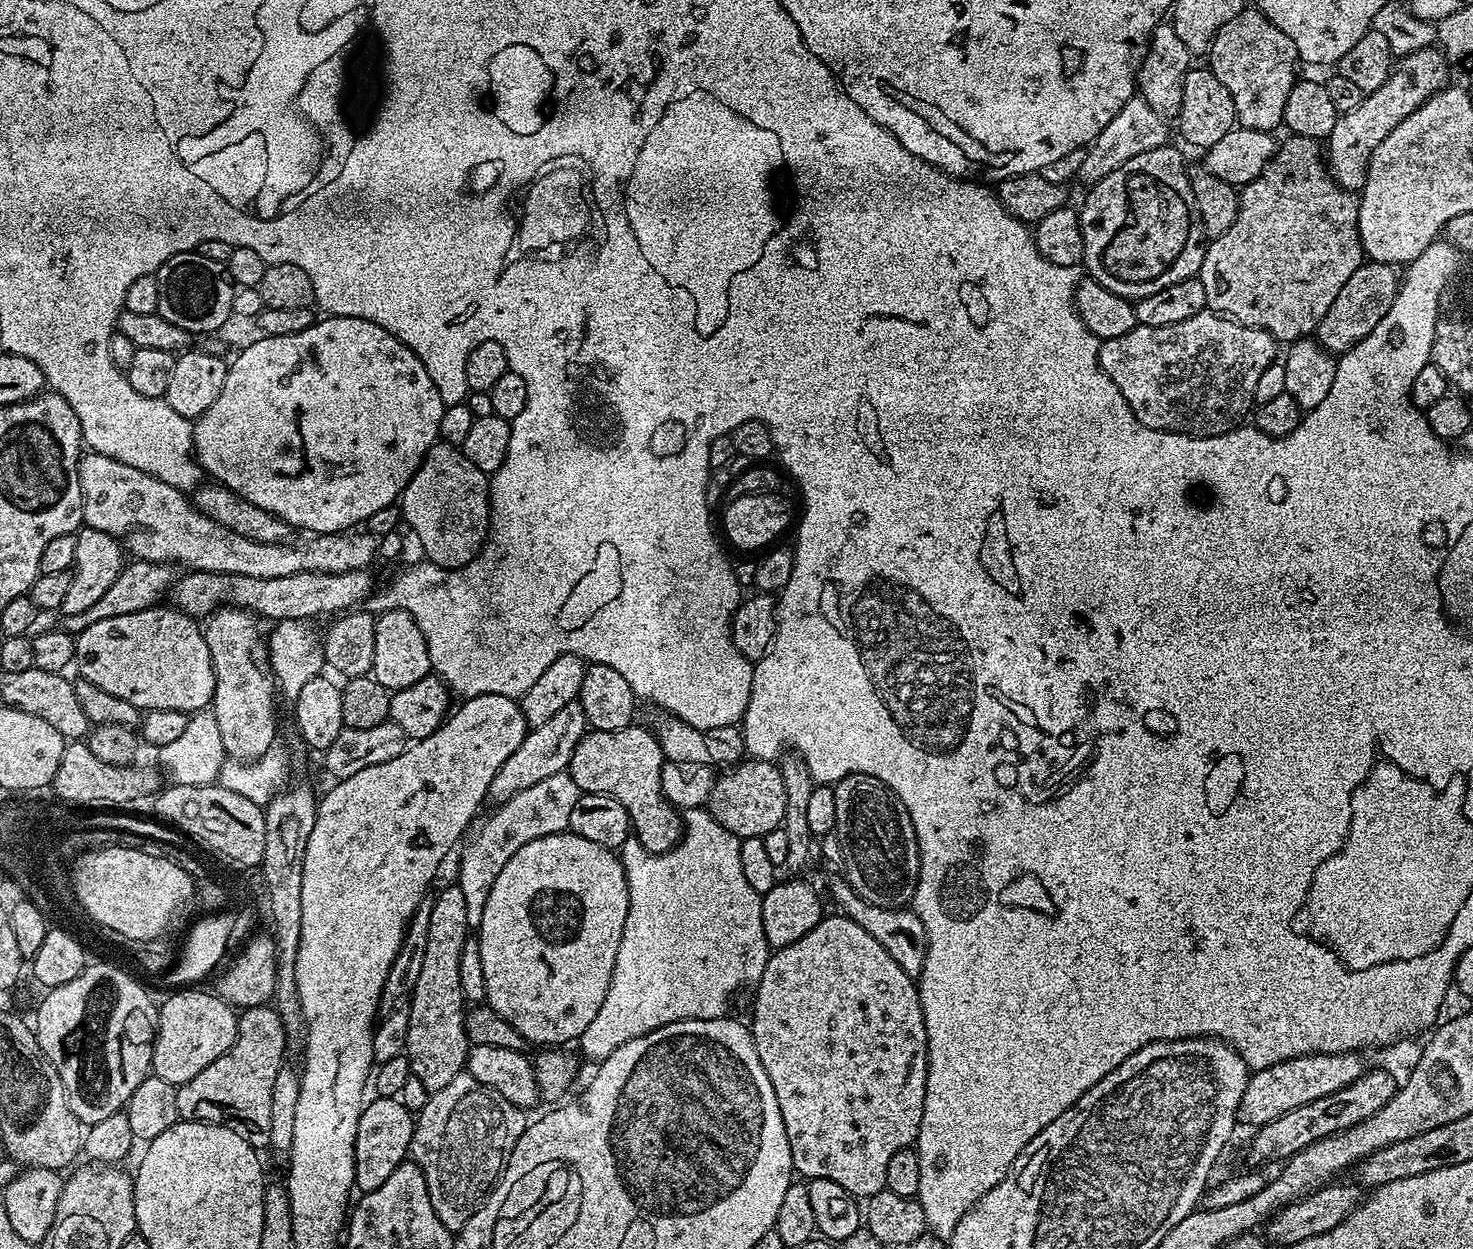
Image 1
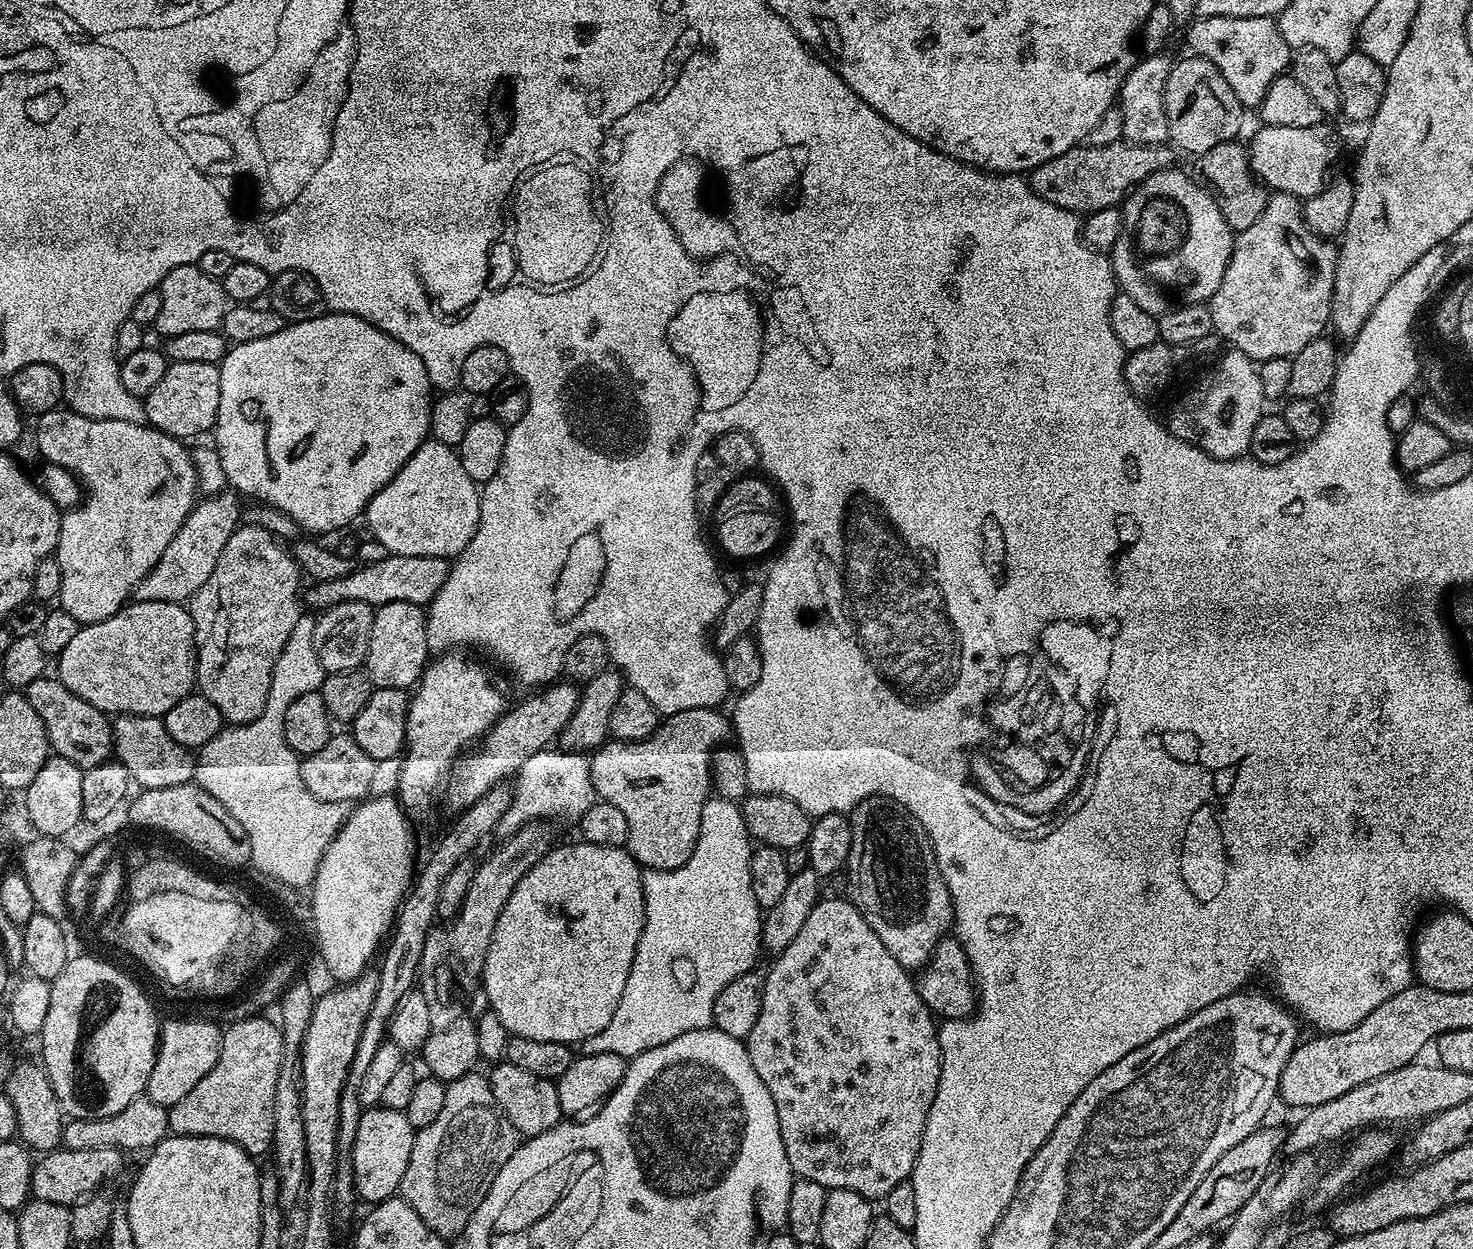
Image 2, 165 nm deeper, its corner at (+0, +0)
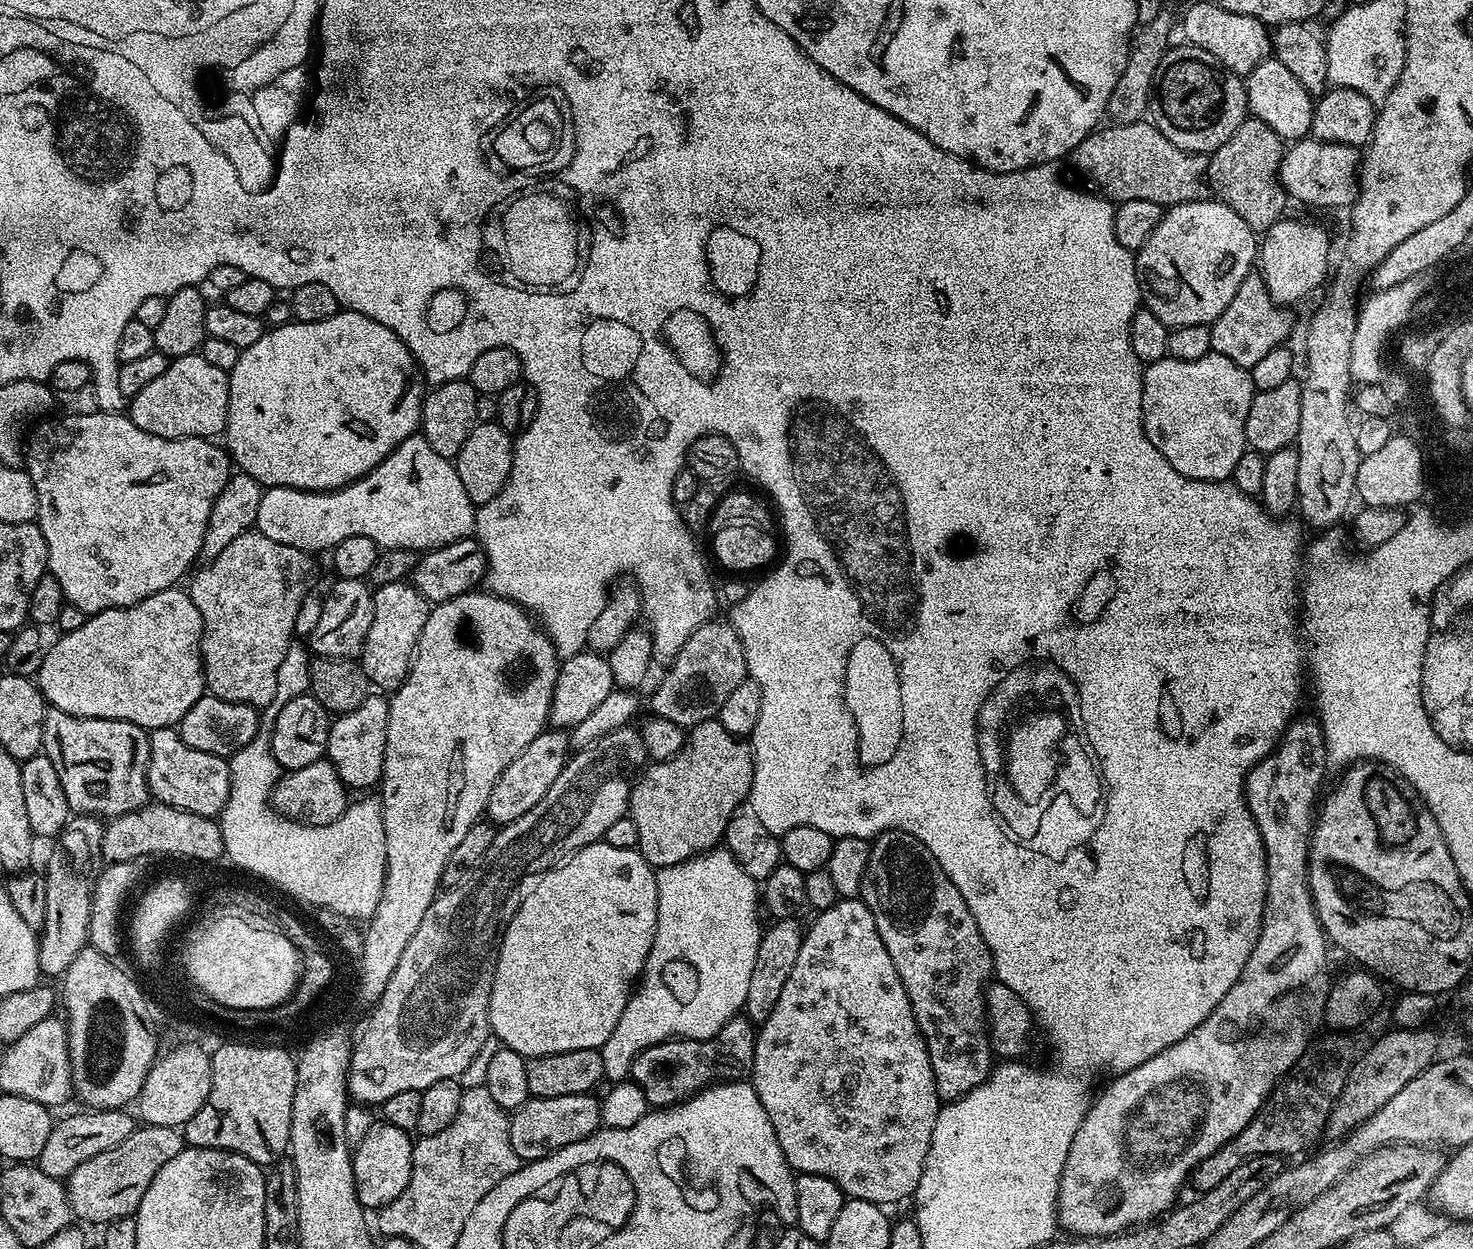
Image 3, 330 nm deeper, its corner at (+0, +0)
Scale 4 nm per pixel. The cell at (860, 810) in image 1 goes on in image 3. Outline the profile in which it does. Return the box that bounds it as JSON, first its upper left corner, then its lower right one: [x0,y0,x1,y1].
[859,828,994,1101]

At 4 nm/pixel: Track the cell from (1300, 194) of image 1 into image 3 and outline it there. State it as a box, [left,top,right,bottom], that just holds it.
[1211,274,1292,370]

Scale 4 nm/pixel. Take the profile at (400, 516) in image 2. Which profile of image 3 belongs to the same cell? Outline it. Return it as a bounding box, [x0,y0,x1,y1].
[255,434,476,554]

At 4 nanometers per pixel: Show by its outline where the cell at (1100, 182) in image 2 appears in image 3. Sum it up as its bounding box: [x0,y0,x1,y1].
[1070,122,1209,206]

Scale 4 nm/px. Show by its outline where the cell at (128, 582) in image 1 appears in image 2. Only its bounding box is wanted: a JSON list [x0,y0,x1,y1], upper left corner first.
[134,490,242,604]

